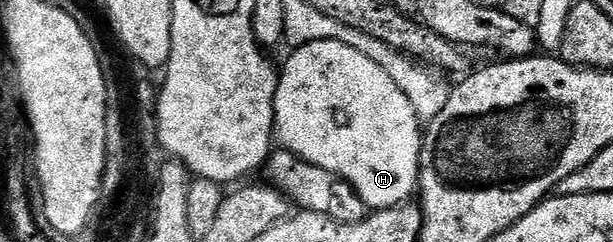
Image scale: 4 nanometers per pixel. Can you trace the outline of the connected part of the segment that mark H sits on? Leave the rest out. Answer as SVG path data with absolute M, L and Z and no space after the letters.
M322 40L294 49L290 54L292 56L284 62L283 68L281 64L279 85L275 95L274 135L277 137L278 143L280 140L283 143L280 145L286 151L300 156L305 162L309 162L321 170L331 172L340 181L348 180L359 191L360 198L368 204L368 209L395 208L398 204L410 201L419 182L419 155L423 149L424 129L421 127L419 116L413 110L413 102L409 102L409 98L401 92L401 86L397 86L397 82L393 82L393 78L389 78L389 74L385 74L385 70L381 70L381 66L377 66L377 62L373 62L373 58L365 58L365 54L361 54L361 50L353 50L353 46L345 46L345 42Z

